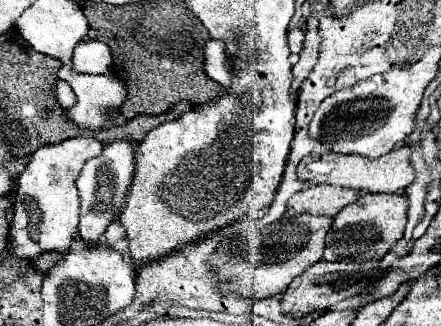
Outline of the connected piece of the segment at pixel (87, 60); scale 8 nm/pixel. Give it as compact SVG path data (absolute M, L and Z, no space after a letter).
M81 41L75 47L71 67L75 73L109 73L111 71L111 53L109 47L101 41Z

